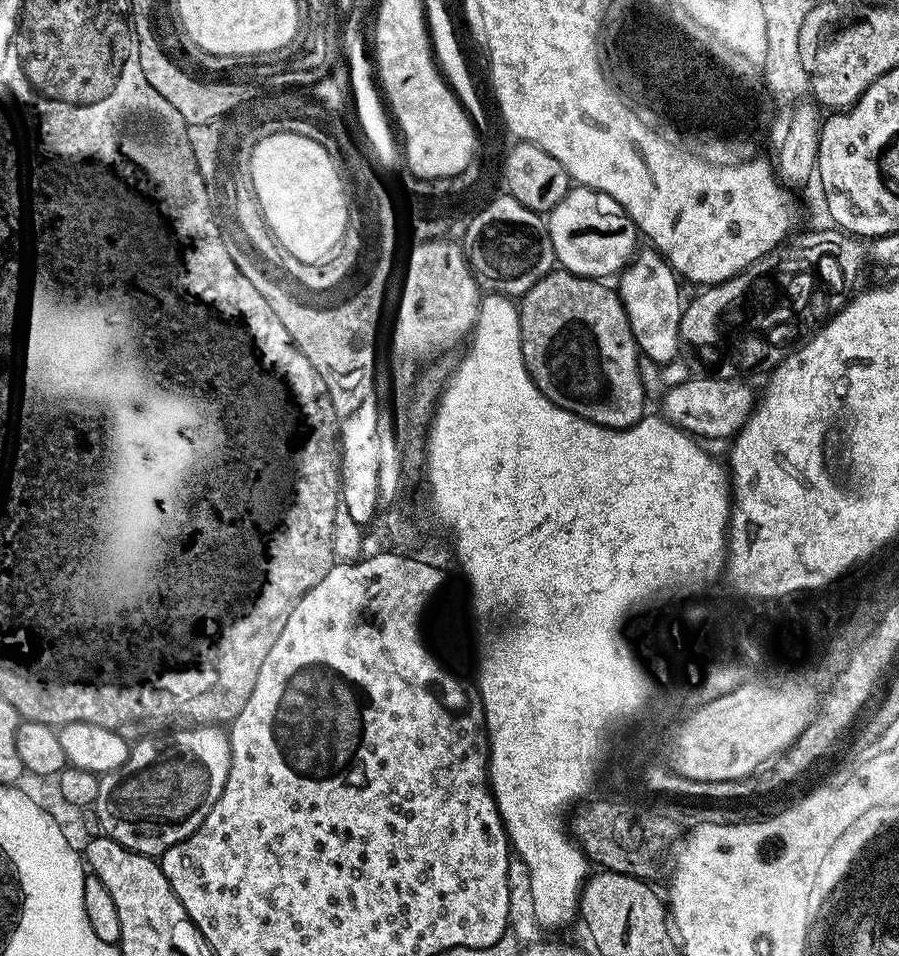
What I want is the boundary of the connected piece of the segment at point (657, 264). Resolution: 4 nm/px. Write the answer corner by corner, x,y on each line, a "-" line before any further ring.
655,250
637,251
635,257
628,261
628,267
619,273
618,291
620,293
620,301
626,310
626,314
630,318
630,328
636,339
636,344
645,356
649,356
661,366
667,366
682,349
682,341
680,338
680,313
682,311
682,299
680,300
680,284
672,267
667,260

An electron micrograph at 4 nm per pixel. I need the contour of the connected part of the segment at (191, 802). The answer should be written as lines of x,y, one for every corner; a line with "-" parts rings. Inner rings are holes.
220,726
181,728
184,728
181,732
168,732
165,736
152,736
149,740
133,743
123,766
117,772
106,772
100,776
98,798
94,805
96,820
100,823
99,831
131,852
159,858
166,850
170,850
170,846
194,834
226,786
232,757
227,731

